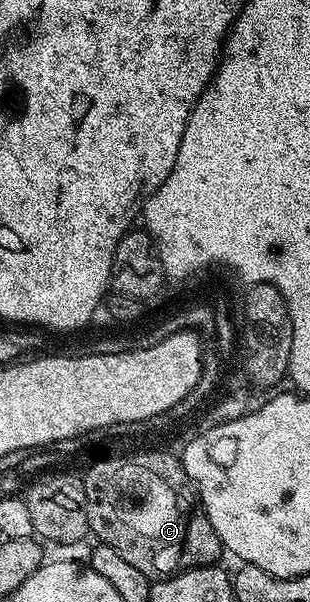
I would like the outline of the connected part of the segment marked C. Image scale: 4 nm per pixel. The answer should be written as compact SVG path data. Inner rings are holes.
M141 451L139 453L134 453L134 458L129 461L110 461L108 464L102 464L97 466L88 465L86 471L88 474L83 474L82 480L84 483L84 498L86 498L86 515L88 516L88 528L90 530L91 536L97 542L103 543L105 545L109 545L110 547L114 547L114 551L118 551L118 555L122 555L122 559L126 559L126 563L131 563L133 567L138 567L138 571L142 571L142 575L146 575L149 579L165 579L170 576L173 576L178 573L184 572L185 569L194 569L197 565L211 565L213 563L219 562L221 559L220 553L222 554L222 546L220 544L220 540L218 539L218 535L214 531L214 527L210 527L210 523L208 522L208 517L204 514L203 509L200 507L200 502L198 500L197 494L194 492L193 486L190 484L188 480L188 476L186 475L186 471L184 470L184 466L182 464L181 458L177 456L175 452L172 451Z

